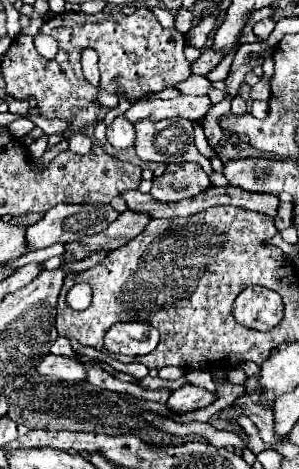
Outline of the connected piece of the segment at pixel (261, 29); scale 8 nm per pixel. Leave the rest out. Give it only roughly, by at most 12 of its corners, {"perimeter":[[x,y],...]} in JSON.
{"perimeter":[[271,17],[262,19],[254,26],[257,37],[267,40],[275,22]]}

